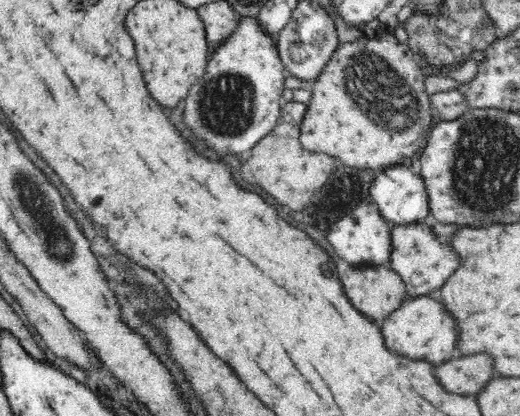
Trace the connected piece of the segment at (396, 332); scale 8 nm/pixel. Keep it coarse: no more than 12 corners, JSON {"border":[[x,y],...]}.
{"border":[[409,297],[381,326],[395,354],[441,364],[459,340],[435,298]]}

